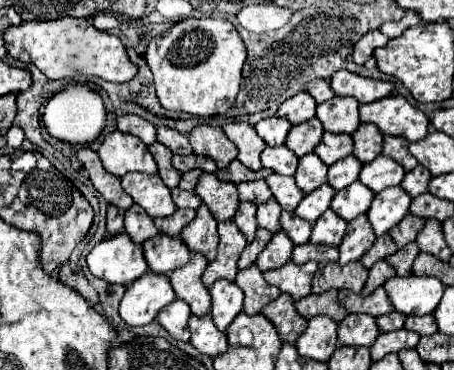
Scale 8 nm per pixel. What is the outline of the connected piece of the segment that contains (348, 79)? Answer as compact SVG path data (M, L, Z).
M336 71L330 79L330 85L338 97L354 97L358 103L372 103L394 93L392 81L366 79L348 71Z

